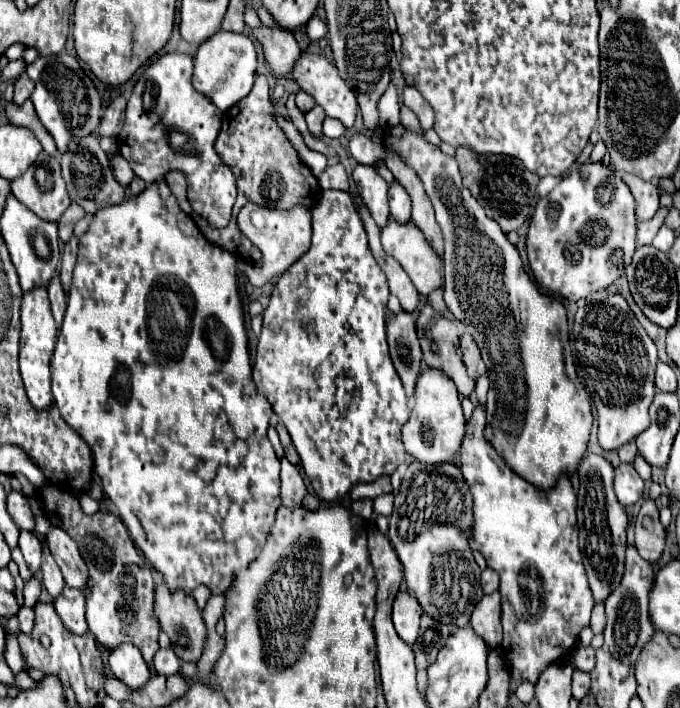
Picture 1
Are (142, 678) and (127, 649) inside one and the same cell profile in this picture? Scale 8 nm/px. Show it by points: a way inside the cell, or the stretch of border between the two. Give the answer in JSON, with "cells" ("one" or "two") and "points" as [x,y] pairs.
{"cells":"one","points":[[137,664]]}

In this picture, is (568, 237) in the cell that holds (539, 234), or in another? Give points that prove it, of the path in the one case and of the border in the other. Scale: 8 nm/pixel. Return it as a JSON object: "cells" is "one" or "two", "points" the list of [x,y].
{"cells":"one","points":[[553,235]]}

